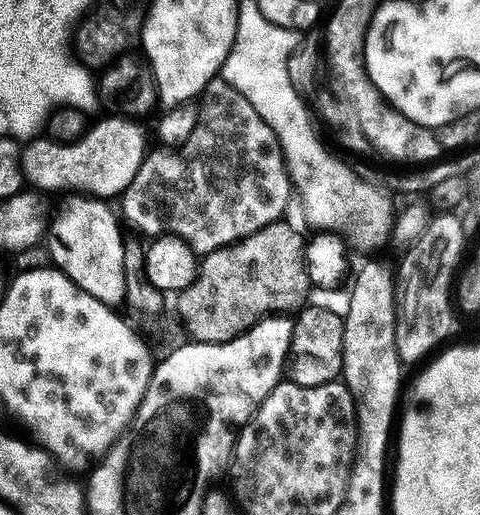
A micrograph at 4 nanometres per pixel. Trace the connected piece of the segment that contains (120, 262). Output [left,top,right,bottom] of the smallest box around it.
[45,194,127,306]

